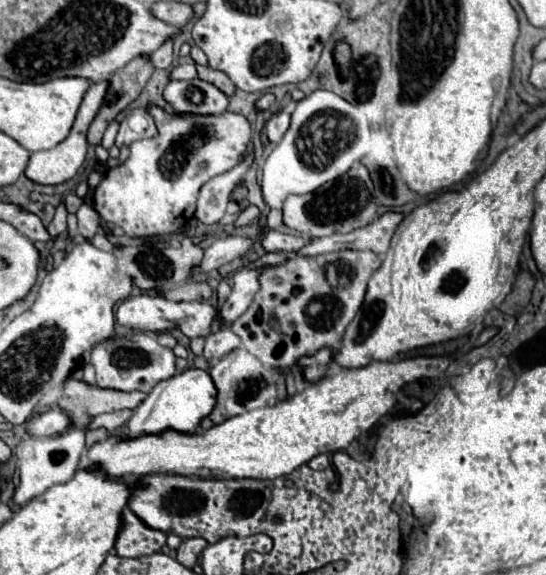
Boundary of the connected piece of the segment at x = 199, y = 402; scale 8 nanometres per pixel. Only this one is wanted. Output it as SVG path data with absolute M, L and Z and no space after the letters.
M187 369L183 373L173 375L171 379L157 383L147 399L133 411L133 417L129 419L127 437L139 437L145 433L159 433L169 429L193 433L203 417L207 417L215 407L215 385L211 383L209 371L203 369Z

